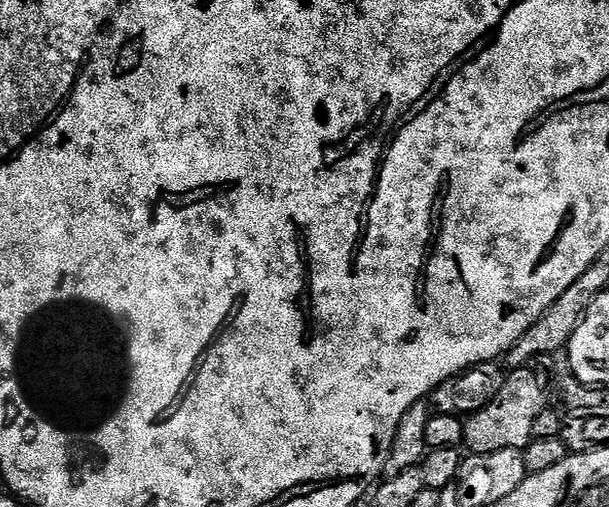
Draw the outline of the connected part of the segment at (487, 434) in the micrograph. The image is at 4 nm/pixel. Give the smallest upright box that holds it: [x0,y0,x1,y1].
[463,365,549,455]

